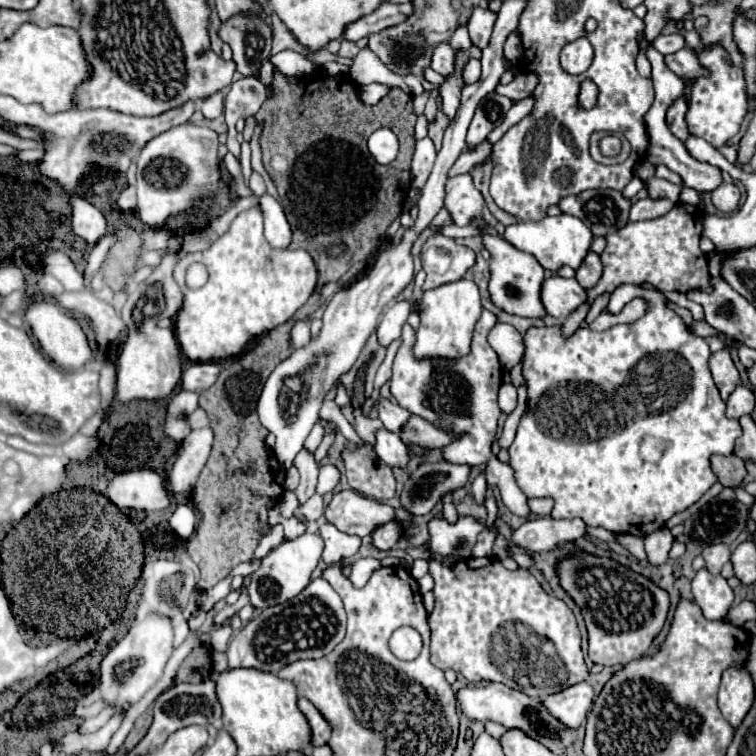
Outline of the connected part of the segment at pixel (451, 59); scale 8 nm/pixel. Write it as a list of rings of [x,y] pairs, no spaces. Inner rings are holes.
[[[441,43],[431,57],[431,69],[441,73],[441,75],[453,75],[455,73],[455,63],[457,63],[457,55],[455,51],[449,47],[449,43]]]

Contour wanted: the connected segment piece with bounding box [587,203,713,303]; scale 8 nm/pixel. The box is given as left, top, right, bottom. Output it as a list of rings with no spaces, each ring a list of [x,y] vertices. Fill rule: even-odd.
[[[677,203],[663,217],[649,219],[649,221],[627,223],[625,229],[619,229],[615,235],[607,237],[607,247],[601,253],[601,261],[603,261],[603,267],[605,267],[603,277],[599,279],[599,283],[591,291],[587,291],[587,299],[591,299],[591,303],[593,303],[593,297],[603,295],[603,293],[613,293],[623,283],[651,283],[653,287],[657,287],[663,293],[667,293],[667,291],[689,293],[693,289],[701,289],[705,293],[713,291],[707,255],[699,249],[701,231],[703,231],[703,213],[699,211],[699,207],[687,205],[687,203]]]

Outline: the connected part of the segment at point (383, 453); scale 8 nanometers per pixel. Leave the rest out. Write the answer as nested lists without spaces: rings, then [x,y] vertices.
[[[379,429],[377,431],[377,443],[375,443],[375,453],[377,457],[387,463],[391,469],[399,467],[405,469],[409,463],[409,451],[407,445],[401,441],[399,435],[387,431],[387,429]]]

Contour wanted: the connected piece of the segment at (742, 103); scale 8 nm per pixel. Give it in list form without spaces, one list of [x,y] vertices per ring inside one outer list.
[[[719,45],[705,47],[701,51],[701,55],[699,55],[699,61],[707,69],[711,69],[711,77],[709,79],[691,81],[691,85],[693,85],[691,107],[689,107],[685,119],[687,119],[691,135],[703,137],[713,147],[719,147],[725,141],[729,141],[741,129],[741,123],[743,123],[743,119],[747,115],[749,103],[747,103],[745,77],[743,77],[741,69],[731,65],[727,51],[723,47],[719,47]]]

